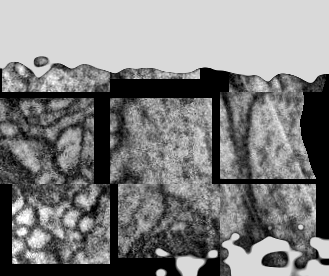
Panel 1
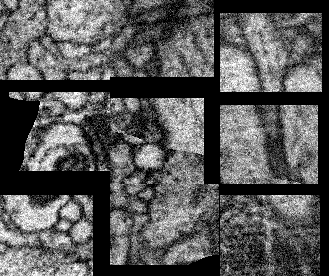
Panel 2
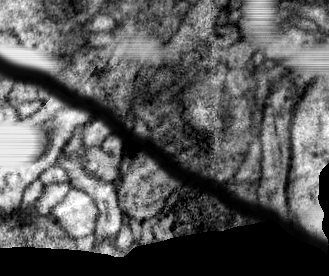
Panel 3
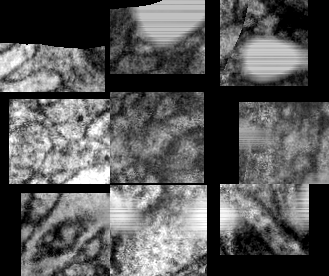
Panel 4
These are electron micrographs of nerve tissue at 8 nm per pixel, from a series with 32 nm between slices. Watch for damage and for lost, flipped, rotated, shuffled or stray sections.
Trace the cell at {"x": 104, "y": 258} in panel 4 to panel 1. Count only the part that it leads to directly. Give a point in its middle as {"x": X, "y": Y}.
{"x": 71, "y": 218}

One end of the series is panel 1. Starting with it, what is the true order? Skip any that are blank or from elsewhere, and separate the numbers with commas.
1, 2, 3, 4

